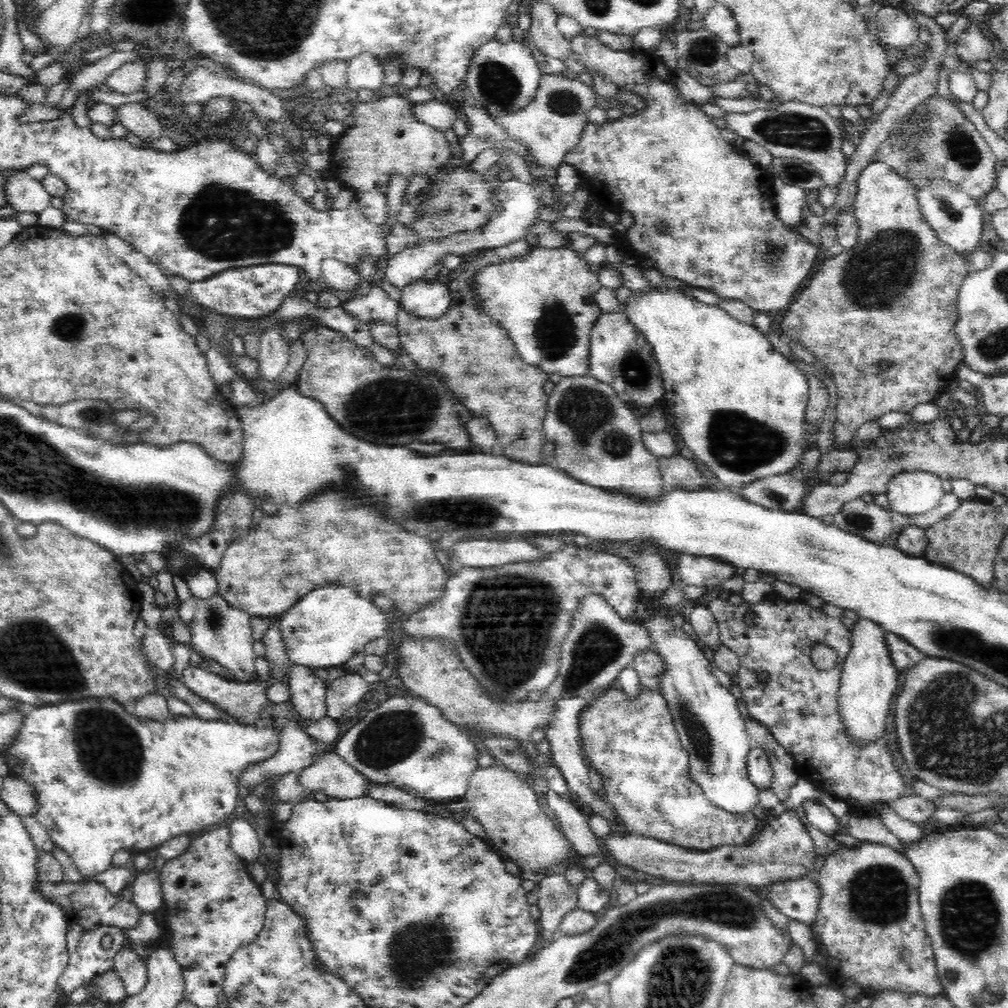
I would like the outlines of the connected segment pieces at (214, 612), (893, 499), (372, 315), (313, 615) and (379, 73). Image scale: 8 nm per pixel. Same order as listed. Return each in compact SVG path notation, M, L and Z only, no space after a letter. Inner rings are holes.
M216 594L213 597L195 600L195 615L188 625L191 632L190 649L228 669L233 679L242 682L257 680L255 663L257 656L252 649L253 630L251 616Z
M913 470L892 476L880 500L890 510L916 515L937 507L944 495L942 479L937 474Z
M380 275L370 283L371 289L362 296L344 302L344 310L362 324L384 323L392 327L397 326L401 301L393 300L388 293L378 286ZM377 281L377 283L375 283Z
M330 585L311 590L308 594L301 596L294 606L278 617L278 620L280 620L280 630L290 660L294 662L294 665L315 670L330 668L330 666L340 667L356 655L367 652L367 645L381 636L387 638L389 644L396 639L388 626L389 620L386 613L380 611L369 599L358 595L355 590L347 586Z
M364 52L347 61L348 74L346 86L349 90L375 90L385 82L384 66L371 52Z

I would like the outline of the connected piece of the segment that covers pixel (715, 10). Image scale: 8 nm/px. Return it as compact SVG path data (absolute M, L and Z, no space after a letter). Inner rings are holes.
M719 1L710 9L703 18L705 26L702 28L718 36L728 46L739 44L739 26L733 12Z

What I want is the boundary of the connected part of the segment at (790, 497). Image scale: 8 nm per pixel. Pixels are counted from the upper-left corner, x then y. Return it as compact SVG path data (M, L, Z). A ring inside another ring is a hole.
M778 474L744 484L740 495L770 510L798 511L806 498L806 485L793 474Z

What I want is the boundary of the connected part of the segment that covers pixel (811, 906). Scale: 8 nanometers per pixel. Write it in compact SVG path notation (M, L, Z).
M806 876L798 880L772 883L767 899L788 918L811 925L817 917L821 890Z

